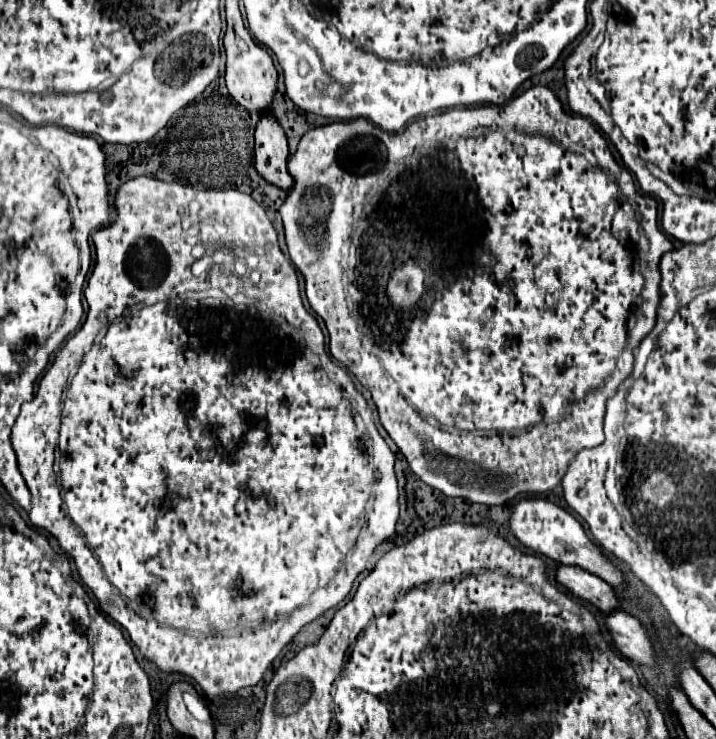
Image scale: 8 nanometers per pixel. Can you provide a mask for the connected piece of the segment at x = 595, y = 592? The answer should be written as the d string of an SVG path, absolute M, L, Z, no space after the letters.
M559 563L555 571L555 581L563 585L569 593L573 593L577 599L591 603L603 613L617 609L617 597L611 585L581 567Z

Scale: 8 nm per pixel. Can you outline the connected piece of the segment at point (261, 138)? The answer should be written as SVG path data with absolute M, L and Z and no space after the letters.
M263 115L255 129L255 169L271 185L289 191L293 177L287 173L289 147L281 125L271 117Z

